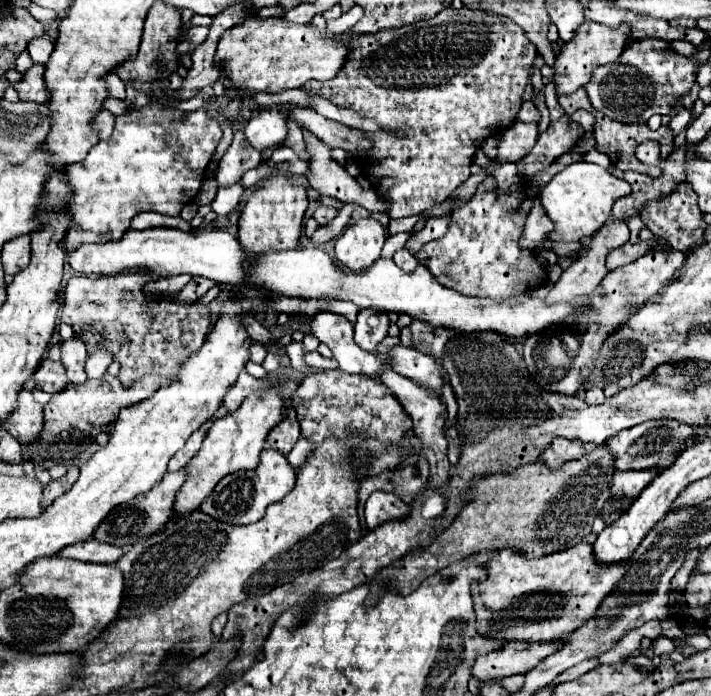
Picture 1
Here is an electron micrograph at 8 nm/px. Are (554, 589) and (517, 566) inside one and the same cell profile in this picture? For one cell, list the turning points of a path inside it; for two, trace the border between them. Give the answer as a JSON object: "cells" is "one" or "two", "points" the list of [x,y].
{"cells":"one","points":[[551,587]]}

